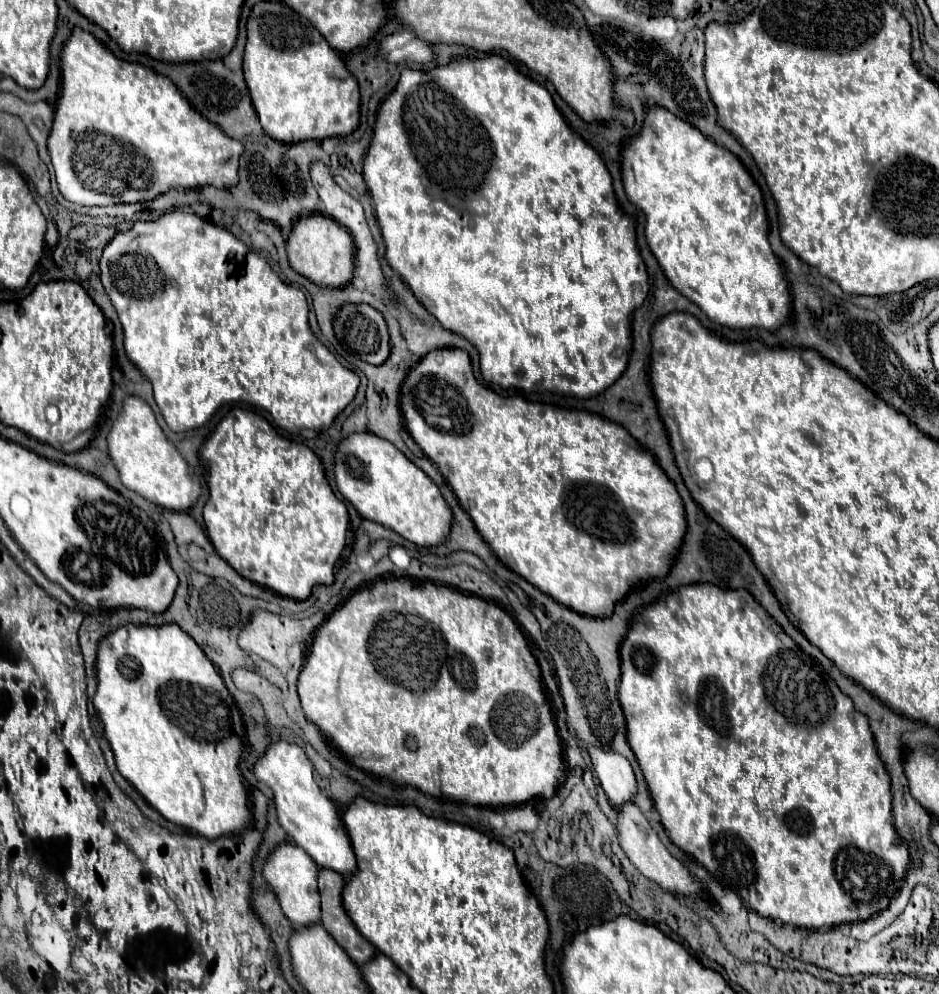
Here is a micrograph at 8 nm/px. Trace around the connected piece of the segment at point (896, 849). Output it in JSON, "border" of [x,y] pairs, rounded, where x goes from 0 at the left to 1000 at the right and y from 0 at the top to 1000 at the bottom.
{"border":[[[741,587],[711,597],[711,601],[684,613],[675,621],[667,643],[662,645],[660,665],[660,707],[667,719],[669,747],[684,772],[699,816],[703,818],[703,826],[716,848],[750,870],[767,890],[784,896],[807,921],[833,927],[835,931],[854,935],[892,933],[914,925],[922,927],[946,912],[950,900],[954,900],[963,888],[971,862],[967,848],[956,840],[948,820],[948,780],[933,756],[922,719],[912,715],[907,703],[895,695],[875,669],[848,649],[794,593],[782,595],[756,587]]]}

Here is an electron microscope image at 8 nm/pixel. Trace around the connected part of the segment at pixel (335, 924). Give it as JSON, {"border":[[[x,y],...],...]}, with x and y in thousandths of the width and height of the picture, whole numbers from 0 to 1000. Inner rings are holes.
{"border":[[[341,874],[339,892],[343,900],[345,935],[368,955],[368,959],[379,971],[392,969],[400,961],[400,953],[396,953],[396,949],[390,947],[383,941],[383,937],[379,937],[379,931],[373,927],[373,923],[366,916],[366,910],[364,910],[366,882],[358,876]],[[345,878],[347,878],[347,898],[345,898]]]}

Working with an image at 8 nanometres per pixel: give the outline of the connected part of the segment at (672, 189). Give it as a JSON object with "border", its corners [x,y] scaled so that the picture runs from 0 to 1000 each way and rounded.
{"border":[[[692,108],[688,112],[688,122],[686,122],[686,130],[679,138],[671,140],[665,150],[662,150],[662,180],[665,180],[665,190],[669,200],[679,206],[686,216],[688,216],[688,242],[696,255],[696,259],[701,261],[703,269],[707,271],[711,283],[726,295],[731,297],[735,303],[739,303],[752,317],[756,323],[777,329],[777,331],[818,331],[820,335],[826,335],[843,317],[843,297],[841,297],[841,289],[835,277],[835,269],[833,263],[826,259],[826,255],[822,253],[820,244],[818,244],[818,220],[816,220],[816,208],[814,208],[814,200],[809,194],[809,188],[803,184],[803,180],[797,176],[797,172],[792,170],[790,162],[777,154],[775,150],[763,146],[758,140],[752,140],[741,128],[735,128],[735,124],[722,120],[718,114],[705,110],[705,108]]]}

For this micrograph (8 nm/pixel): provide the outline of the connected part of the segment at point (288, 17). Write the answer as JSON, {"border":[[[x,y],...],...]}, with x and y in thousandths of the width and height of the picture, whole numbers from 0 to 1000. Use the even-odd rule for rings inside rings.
{"border":[[[300,1],[268,7],[260,53],[262,86],[279,130],[294,142],[319,144],[368,138],[383,126],[383,88],[341,31]]]}

